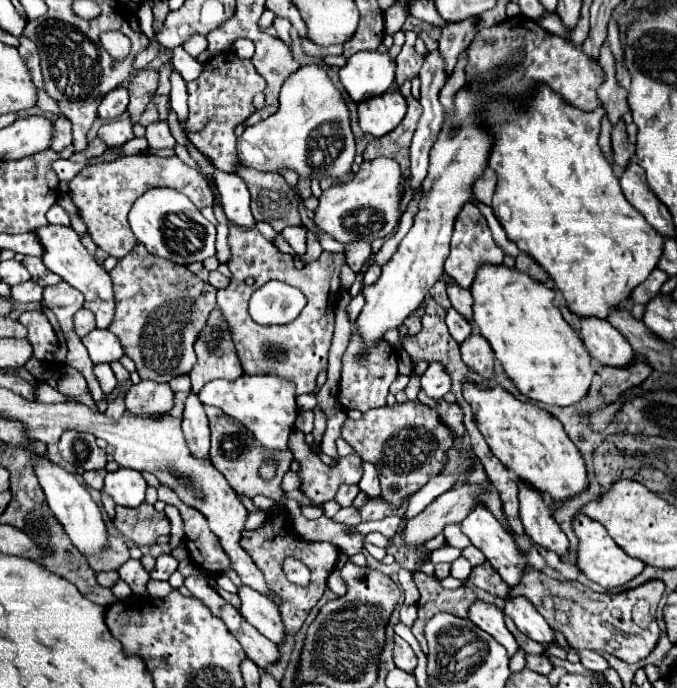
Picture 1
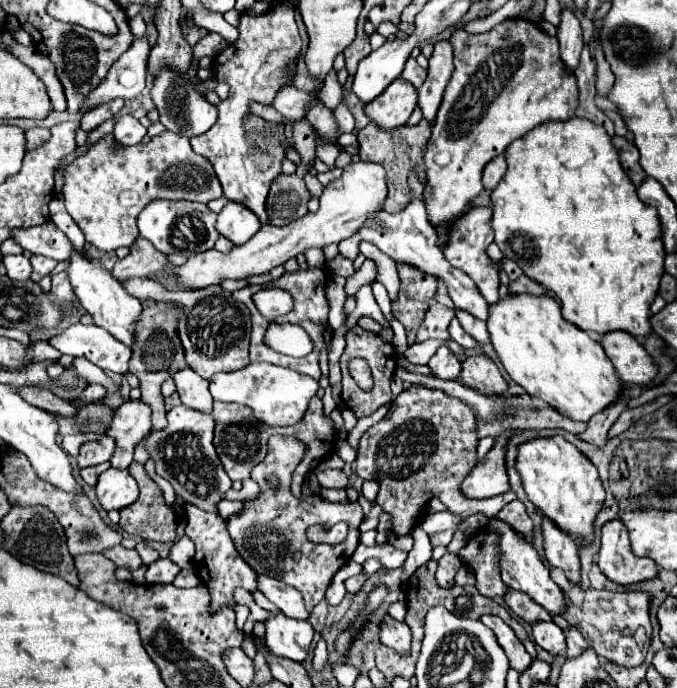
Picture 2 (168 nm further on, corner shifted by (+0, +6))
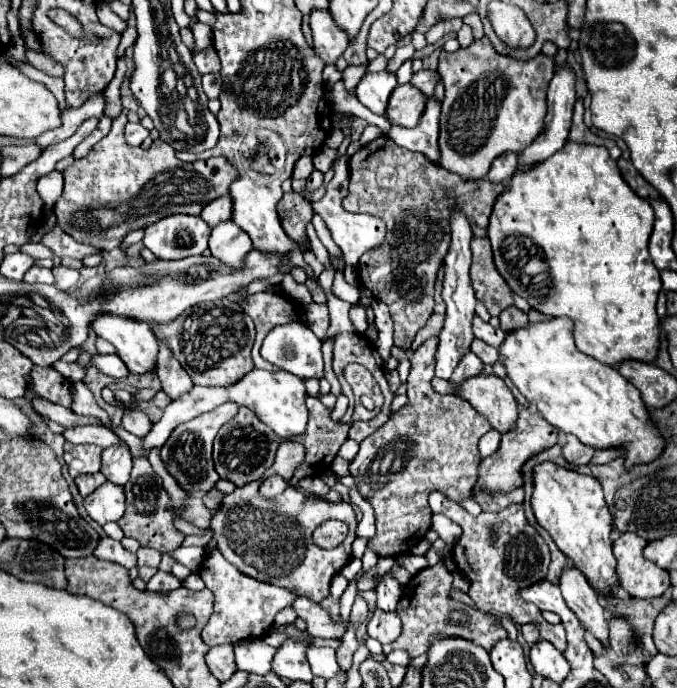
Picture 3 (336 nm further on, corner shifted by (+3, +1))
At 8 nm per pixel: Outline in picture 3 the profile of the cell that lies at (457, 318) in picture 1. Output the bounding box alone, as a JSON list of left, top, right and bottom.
[450,351,484,383]

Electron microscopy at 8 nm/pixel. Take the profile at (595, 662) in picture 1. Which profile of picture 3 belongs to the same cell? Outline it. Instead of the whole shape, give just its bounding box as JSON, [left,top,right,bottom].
[430,493,566,651]

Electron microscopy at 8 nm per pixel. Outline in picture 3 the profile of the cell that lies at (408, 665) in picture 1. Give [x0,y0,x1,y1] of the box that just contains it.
[368,609,400,645]

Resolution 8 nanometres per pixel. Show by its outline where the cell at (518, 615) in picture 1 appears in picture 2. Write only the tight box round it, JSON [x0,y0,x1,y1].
[533,622,565,656]

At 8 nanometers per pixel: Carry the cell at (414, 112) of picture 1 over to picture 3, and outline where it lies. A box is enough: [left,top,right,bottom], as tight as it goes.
[342,135,504,349]

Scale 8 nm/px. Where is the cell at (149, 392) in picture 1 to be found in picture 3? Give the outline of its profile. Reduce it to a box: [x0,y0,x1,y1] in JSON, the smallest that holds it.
[100,441,132,485]

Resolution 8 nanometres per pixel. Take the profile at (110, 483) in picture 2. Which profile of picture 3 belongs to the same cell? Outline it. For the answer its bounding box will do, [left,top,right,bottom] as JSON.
[84,481,124,525]

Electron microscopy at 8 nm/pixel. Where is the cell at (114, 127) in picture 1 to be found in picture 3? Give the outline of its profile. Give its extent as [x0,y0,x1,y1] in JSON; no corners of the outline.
[124,123,150,145]

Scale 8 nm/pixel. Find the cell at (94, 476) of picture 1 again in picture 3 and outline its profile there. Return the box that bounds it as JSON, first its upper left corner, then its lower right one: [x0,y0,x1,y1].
[74,473,106,497]

